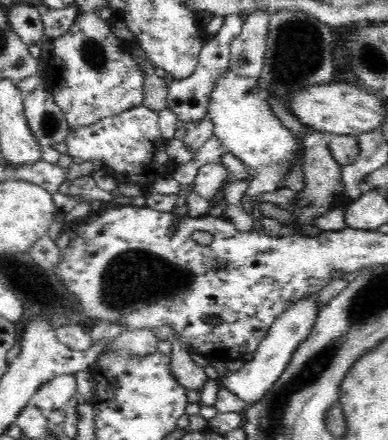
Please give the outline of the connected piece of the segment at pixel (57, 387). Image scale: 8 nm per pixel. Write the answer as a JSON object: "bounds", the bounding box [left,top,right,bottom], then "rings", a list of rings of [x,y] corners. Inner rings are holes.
{"bounds":[32,374,77,417],"rings":[[[73,374],[55,376],[53,380],[39,386],[39,390],[32,396],[32,405],[41,410],[45,417],[49,417],[55,410],[63,408],[75,394],[77,381]]]}

